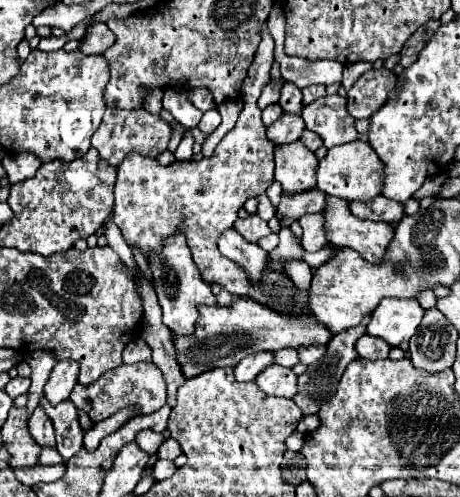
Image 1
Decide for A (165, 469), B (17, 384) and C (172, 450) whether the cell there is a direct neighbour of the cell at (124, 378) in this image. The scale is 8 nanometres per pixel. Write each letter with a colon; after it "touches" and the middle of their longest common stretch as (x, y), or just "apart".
A: apart
B: apart
C: apart

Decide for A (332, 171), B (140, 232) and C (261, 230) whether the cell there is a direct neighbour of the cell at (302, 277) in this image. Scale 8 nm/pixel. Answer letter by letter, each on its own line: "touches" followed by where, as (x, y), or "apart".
A: apart
B: touches (293, 281)
C: apart

